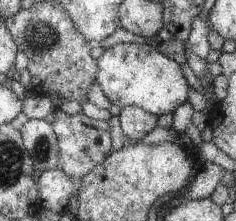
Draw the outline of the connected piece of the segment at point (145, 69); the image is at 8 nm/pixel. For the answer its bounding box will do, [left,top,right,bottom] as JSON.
[97,42,191,117]

